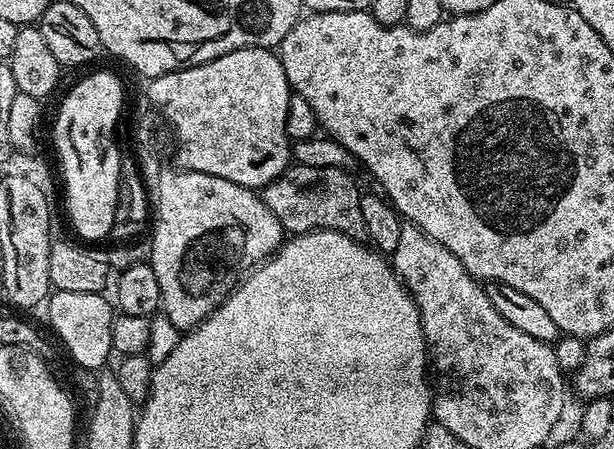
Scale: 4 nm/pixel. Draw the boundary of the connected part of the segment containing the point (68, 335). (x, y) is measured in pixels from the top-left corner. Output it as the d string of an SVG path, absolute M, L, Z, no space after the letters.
M53 291L46 300L48 306L48 320L56 331L58 339L64 343L66 351L72 355L76 364L84 368L105 367L108 355L113 355L112 322L114 319L114 305L107 295L99 292L74 294L73 292Z

